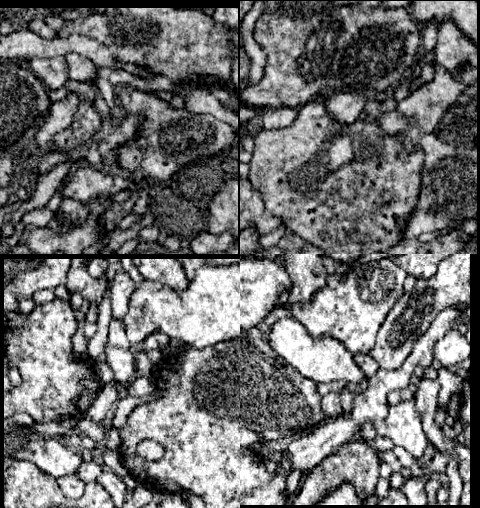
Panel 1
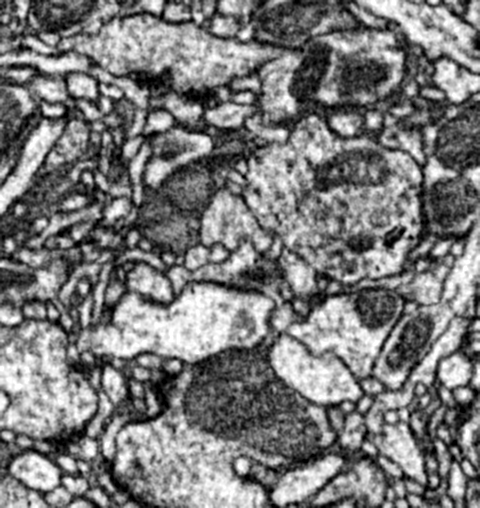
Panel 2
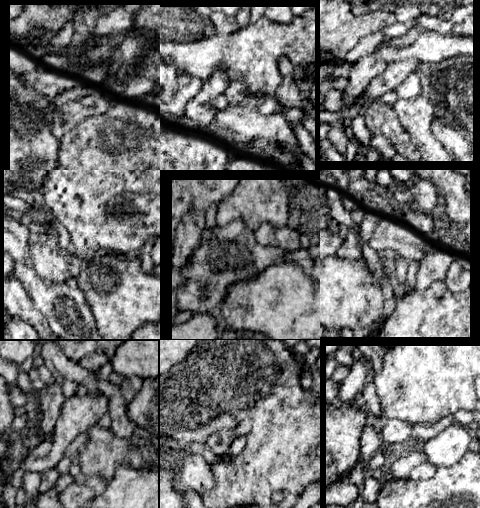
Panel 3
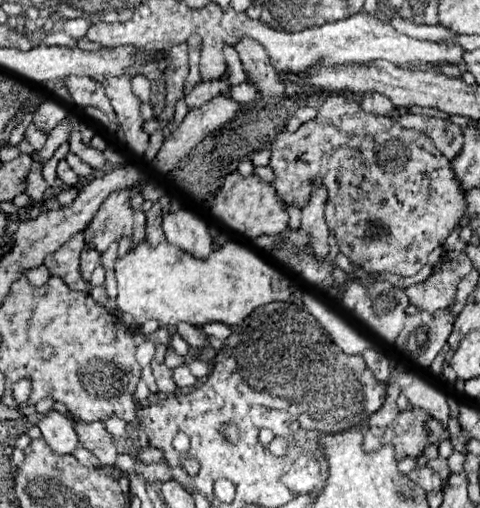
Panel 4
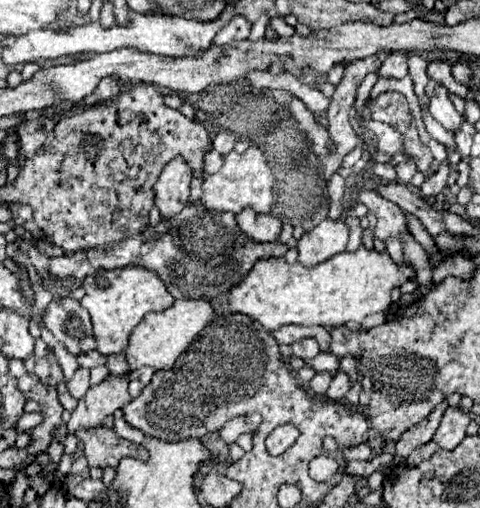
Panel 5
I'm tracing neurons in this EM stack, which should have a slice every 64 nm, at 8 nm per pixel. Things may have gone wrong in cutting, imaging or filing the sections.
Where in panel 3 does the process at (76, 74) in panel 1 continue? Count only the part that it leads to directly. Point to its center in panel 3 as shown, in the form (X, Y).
(366, 69)

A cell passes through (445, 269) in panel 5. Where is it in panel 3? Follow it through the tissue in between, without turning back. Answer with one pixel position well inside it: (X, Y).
(436, 264)

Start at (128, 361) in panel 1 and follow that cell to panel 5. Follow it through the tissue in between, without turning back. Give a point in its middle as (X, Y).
(337, 391)

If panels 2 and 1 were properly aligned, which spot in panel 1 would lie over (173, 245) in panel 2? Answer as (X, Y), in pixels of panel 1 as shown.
(181, 231)

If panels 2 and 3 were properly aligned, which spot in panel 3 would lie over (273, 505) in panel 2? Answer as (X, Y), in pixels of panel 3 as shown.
(201, 478)

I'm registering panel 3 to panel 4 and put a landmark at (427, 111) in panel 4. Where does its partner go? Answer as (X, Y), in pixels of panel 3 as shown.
(79, 96)

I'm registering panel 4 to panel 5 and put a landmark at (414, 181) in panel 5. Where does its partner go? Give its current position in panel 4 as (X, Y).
(94, 173)

